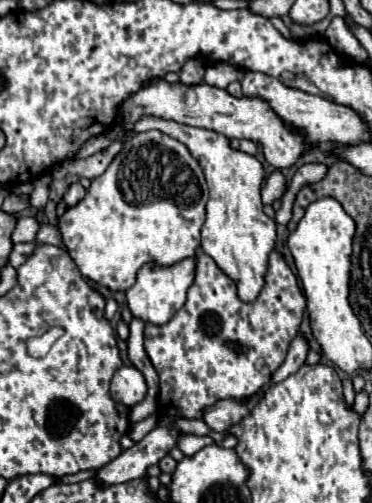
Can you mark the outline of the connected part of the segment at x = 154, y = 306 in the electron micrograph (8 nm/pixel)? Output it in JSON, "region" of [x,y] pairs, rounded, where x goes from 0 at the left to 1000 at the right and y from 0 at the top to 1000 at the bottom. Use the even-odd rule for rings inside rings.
{"region":[[[500,511],[473,527],[452,527],[452,535],[419,535],[419,527],[387,527],[371,539],[371,555],[355,567],[355,575],[339,579],[339,598],[355,626],[414,646],[452,642],[468,630],[468,622],[495,606],[500,579],[522,559],[522,543],[527,543],[527,511]]]}

